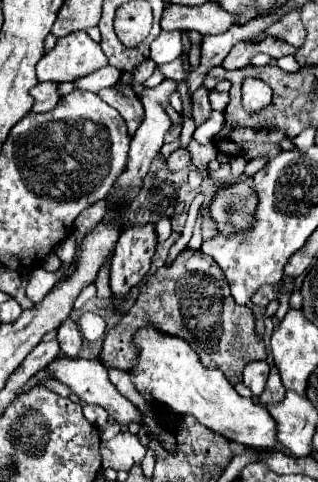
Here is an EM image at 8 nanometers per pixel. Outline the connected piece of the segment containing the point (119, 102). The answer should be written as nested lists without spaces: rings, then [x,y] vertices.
[[[116,84],[116,86],[112,86],[112,88],[100,90],[98,96],[100,96],[106,104],[120,112],[120,116],[122,116],[122,118],[126,120],[126,124],[128,124],[128,134],[134,136],[134,132],[136,132],[138,126],[142,124],[144,108],[142,102],[138,100],[138,96],[134,94],[132,86],[128,86],[128,84]]]

